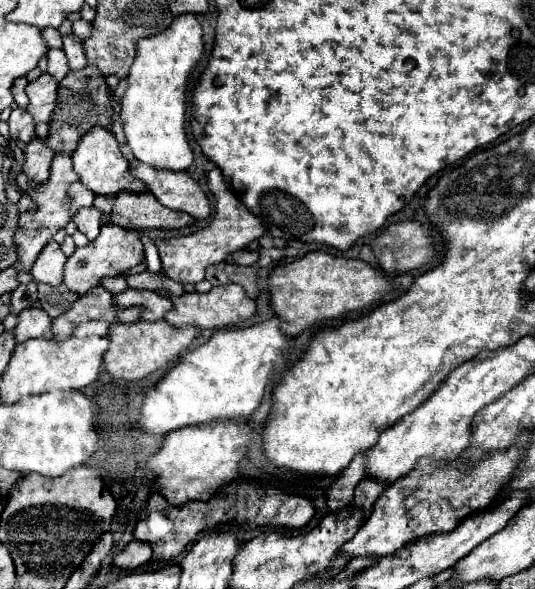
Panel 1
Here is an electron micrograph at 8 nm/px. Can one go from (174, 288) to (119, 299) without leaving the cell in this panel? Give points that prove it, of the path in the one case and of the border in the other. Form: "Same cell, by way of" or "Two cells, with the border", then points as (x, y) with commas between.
Two cells, with the border (129, 287), (162, 293), (170, 297)

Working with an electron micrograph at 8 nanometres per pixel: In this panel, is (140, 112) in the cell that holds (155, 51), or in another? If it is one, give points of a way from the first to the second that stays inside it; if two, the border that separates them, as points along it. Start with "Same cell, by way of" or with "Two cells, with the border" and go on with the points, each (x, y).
Same cell, by way of (144, 85)

